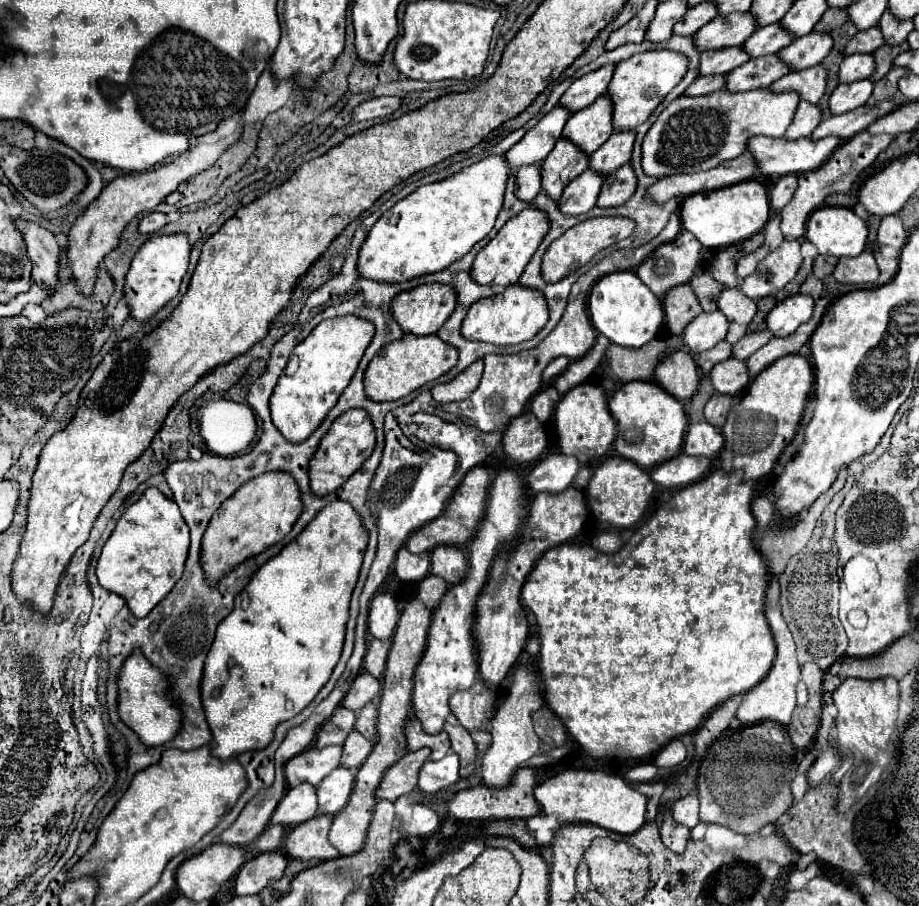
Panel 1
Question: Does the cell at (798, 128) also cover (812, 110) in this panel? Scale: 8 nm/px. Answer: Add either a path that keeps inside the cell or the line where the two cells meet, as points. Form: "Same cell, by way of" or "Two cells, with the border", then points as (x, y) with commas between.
Same cell, by way of (807, 119)

